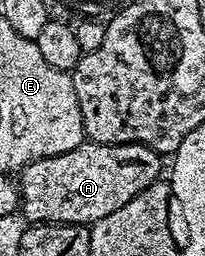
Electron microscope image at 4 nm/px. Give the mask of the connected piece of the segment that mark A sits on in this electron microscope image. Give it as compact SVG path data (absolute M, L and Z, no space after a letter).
M83 143L63 155L44 157L26 165L19 173L20 216L26 217L29 223L46 225L87 225L93 226L99 219L119 211L123 203L131 203L139 191L151 187L162 176L162 158L153 149L145 145L98 145Z

